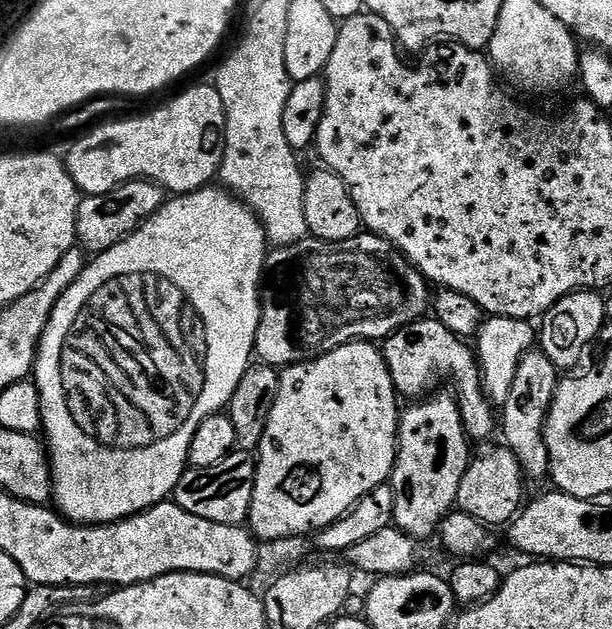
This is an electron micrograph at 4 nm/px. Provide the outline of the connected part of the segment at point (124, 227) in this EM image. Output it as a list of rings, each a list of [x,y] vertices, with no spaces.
[[[132,180],[107,194],[85,196],[77,215],[77,244],[86,253],[96,254],[111,250],[123,238],[131,235],[147,218],[165,205],[167,193],[151,180]]]

